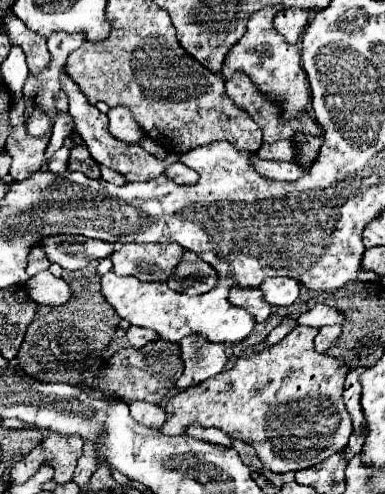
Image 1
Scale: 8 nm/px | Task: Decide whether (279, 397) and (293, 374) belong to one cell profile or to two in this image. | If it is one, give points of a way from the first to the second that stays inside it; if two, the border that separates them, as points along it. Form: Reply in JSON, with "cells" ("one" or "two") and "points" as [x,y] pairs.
{"cells":"one","points":[[291,386]]}

